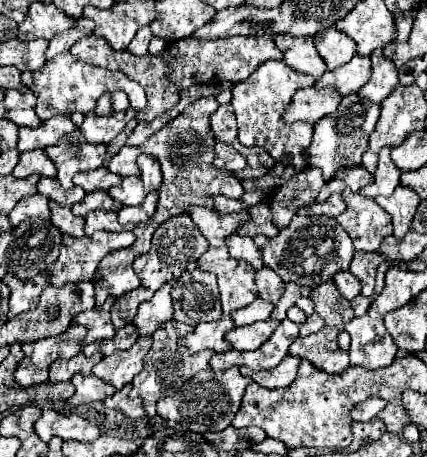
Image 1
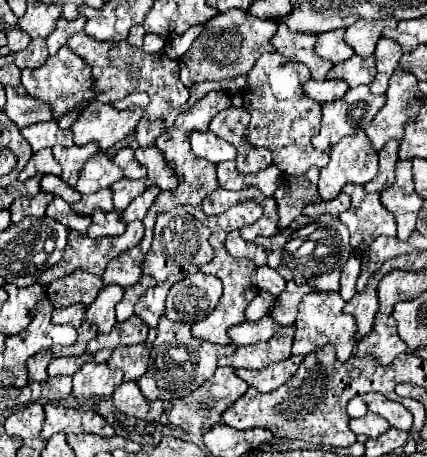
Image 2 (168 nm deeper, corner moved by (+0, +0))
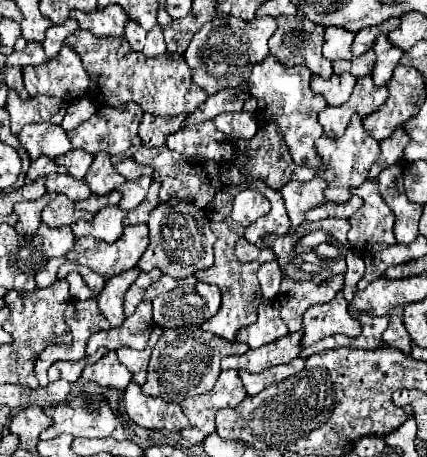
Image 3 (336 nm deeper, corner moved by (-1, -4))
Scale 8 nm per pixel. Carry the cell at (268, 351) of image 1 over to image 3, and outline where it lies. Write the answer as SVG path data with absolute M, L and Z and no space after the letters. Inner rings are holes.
M302 331L288 333L282 339L268 343L260 349L248 349L244 355L224 357L222 369L236 369L236 371L246 369L250 373L260 373L268 367L290 363L300 353L300 339L302 339Z

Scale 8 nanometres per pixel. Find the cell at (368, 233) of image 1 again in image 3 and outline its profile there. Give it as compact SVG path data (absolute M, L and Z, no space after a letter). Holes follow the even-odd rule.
M366 181L362 187L352 189L352 195L362 197L364 201L364 205L348 219L348 241L352 249L364 251L376 243L394 245L394 213L380 197L378 181Z

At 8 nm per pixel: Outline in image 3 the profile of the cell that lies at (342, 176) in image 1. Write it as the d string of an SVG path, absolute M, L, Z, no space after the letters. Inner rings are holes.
M352 119L350 127L346 129L346 135L342 139L326 139L324 135L316 141L316 149L318 155L322 155L322 159L326 161L326 171L324 171L324 179L328 183L328 187L324 189L324 197L330 203L346 203L350 199L350 189L360 187L366 179L368 179L368 171L374 165L374 161L380 157L380 147L378 141L372 139L364 127L362 127L362 119Z

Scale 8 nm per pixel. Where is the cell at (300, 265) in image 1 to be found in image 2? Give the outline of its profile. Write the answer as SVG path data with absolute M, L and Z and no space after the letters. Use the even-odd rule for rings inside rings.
M301 215L287 229L279 231L273 237L257 237L257 245L263 245L267 251L267 265L273 267L285 281L295 281L297 285L311 285L317 291L337 291L341 269L349 259L349 231L337 217L319 217L309 219Z

